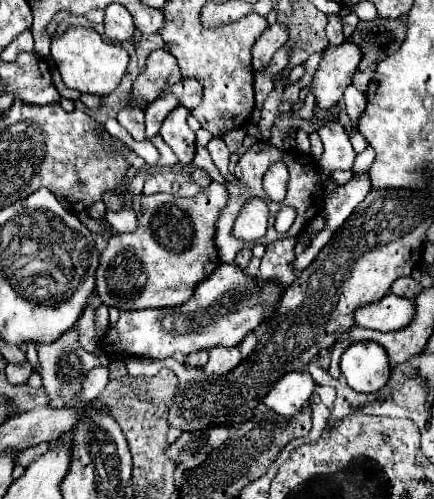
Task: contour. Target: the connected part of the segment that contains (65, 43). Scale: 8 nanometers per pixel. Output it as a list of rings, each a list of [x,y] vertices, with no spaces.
[[[69,26],[61,36],[51,38],[51,58],[67,88],[89,92],[89,94],[109,94],[121,82],[125,68],[129,64],[129,54],[121,46],[107,44],[97,30],[85,26]]]

